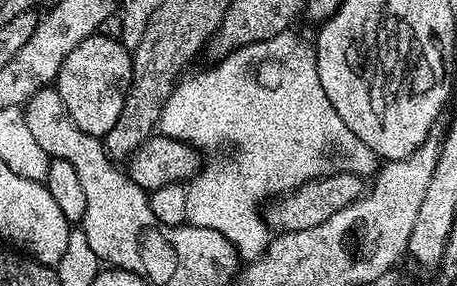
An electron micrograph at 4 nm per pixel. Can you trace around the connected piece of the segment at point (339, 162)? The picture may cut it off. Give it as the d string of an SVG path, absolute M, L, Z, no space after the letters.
M296 32L243 46L212 65L216 66L198 71L193 78L179 79L161 110L158 130L167 138L182 140L201 152L216 150L219 146L236 146L244 157L244 166L235 166L232 162L225 166L205 165L199 175L187 183L187 225L222 232L241 259L255 260L270 243L270 227L260 211L265 203L337 168L345 174L375 175L378 159L374 151L366 148L366 144L342 124L342 116L334 112L330 96L322 92L322 80L318 80L316 47L311 41L303 42Z

